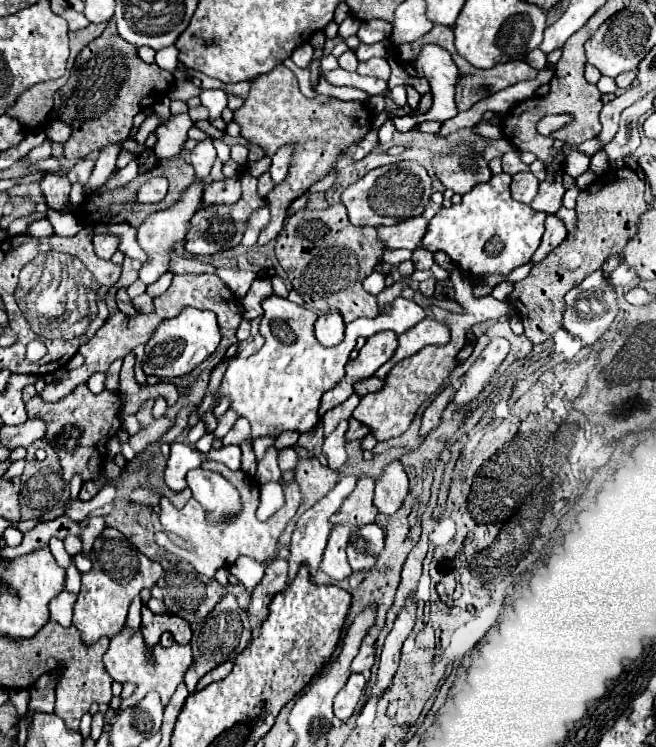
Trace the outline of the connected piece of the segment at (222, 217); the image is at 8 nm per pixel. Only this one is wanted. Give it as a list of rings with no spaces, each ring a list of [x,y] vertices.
[[[242,170],[240,172],[240,184],[242,184],[242,196],[238,202],[234,204],[210,204],[206,208],[200,208],[194,218],[190,220],[190,230],[186,234],[186,252],[192,256],[212,256],[216,252],[222,250],[230,250],[234,246],[238,246],[242,242],[242,236],[248,228],[248,218],[250,214],[254,214],[258,208],[262,208],[266,204],[264,198],[258,196],[258,180]]]

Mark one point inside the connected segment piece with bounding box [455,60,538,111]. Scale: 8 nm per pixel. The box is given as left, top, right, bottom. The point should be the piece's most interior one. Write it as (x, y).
(482, 83)

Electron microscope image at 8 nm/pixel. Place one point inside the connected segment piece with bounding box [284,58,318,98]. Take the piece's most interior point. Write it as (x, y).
(302, 74)

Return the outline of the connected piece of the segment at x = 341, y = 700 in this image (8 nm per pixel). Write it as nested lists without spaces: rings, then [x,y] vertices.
[[[350,674],[348,684],[334,700],[334,714],[338,720],[348,720],[354,714],[364,688],[366,688],[366,678],[362,674]]]

